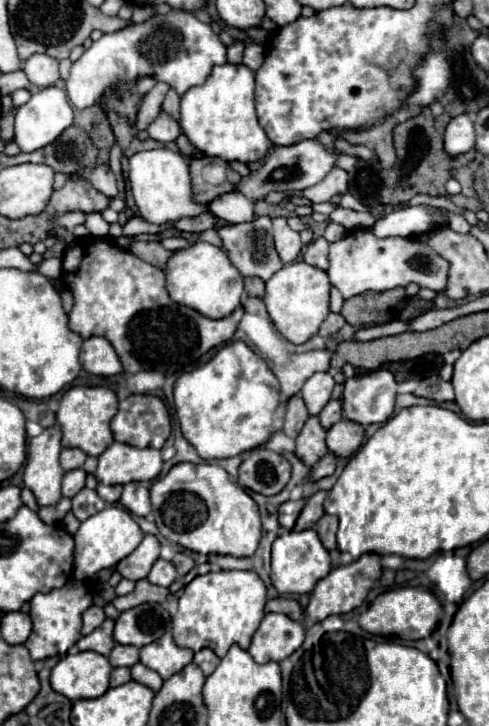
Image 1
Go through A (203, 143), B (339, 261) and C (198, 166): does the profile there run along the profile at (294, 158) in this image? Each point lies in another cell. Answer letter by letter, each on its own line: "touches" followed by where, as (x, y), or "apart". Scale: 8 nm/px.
A: touches (265, 155)
B: apart
C: touches (235, 184)

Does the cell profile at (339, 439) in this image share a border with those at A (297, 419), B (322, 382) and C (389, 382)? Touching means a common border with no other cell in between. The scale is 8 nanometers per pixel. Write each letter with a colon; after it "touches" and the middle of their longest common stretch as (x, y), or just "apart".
A: apart
B: apart
C: touches (354, 421)

